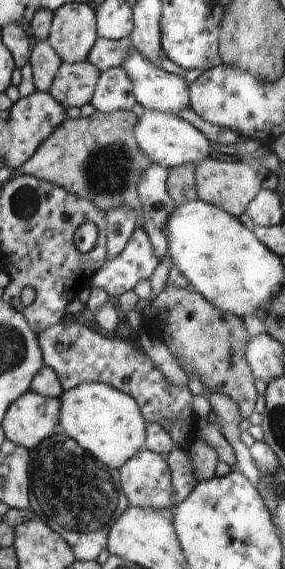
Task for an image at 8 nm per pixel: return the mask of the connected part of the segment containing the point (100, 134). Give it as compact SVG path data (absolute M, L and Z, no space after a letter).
M94 111L89 117L81 116L76 120L66 118L17 172L50 181L70 194L93 202L104 214L118 207L134 209L137 214L136 228L144 229L143 204L138 186L153 160L137 143L137 124L138 118L132 111Z

